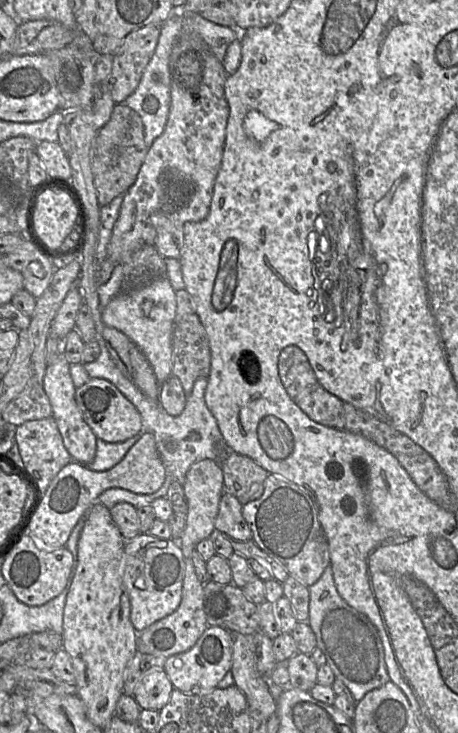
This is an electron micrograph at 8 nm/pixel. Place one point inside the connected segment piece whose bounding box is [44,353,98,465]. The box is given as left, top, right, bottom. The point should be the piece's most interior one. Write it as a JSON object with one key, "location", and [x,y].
{"location":[80,441]}

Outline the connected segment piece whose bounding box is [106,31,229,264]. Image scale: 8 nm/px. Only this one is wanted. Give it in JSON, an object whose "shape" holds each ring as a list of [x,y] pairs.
{"shape":[[[184,32],[176,42],[172,54],[170,56],[169,63],[170,79],[171,79],[171,95],[170,95],[170,109],[168,119],[165,125],[163,133],[154,140],[149,147],[149,151],[145,157],[145,160],[139,170],[137,178],[134,184],[123,195],[123,202],[121,204],[118,219],[114,225],[112,236],[107,247],[106,258],[114,264],[120,264],[123,259],[129,258],[132,253],[140,249],[144,245],[154,245],[157,232],[150,222],[150,217],[154,213],[163,213],[173,221],[184,225],[188,222],[200,222],[204,220],[210,211],[212,202],[213,187],[216,176],[221,166],[223,149],[226,137],[226,126],[229,116],[229,106],[225,98],[225,82],[229,75],[223,66],[223,59],[218,58],[208,46],[208,44],[195,32]]]}

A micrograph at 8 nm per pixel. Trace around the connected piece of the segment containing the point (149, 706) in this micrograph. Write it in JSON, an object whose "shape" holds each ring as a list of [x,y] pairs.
{"shape":[[[165,671],[146,673],[136,685],[133,698],[142,709],[160,711],[169,701],[174,686]]]}

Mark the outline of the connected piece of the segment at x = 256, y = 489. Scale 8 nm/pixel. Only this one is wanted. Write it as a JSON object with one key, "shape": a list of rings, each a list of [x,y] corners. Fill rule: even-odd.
{"shape":[[[229,450],[220,465],[225,492],[234,496],[242,505],[262,496],[269,473],[253,459]]]}

